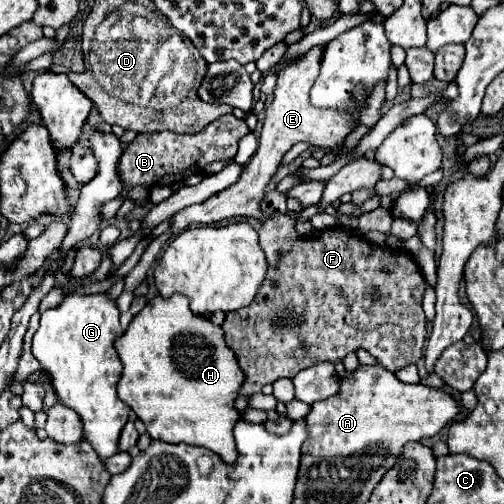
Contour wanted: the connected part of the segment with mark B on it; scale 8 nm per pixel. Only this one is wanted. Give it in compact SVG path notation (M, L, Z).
M225 114L211 122L205 130L197 134L173 134L173 132L155 132L155 134L137 134L137 138L125 148L119 160L119 174L123 184L177 184L191 174L201 174L207 164L217 160L231 160L237 154L237 142L249 134L245 120Z

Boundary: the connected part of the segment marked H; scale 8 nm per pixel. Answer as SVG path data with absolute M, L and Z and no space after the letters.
M175 294L171 298L155 296L129 324L123 336L115 340L117 354L123 362L123 376L119 380L119 398L131 406L137 418L145 424L153 440L163 440L171 444L191 444L203 446L221 456L225 464L237 460L237 448L233 438L233 426L241 418L235 408L235 398L245 380L243 370L231 348L227 348L223 338L223 328L215 326L209 318L193 314L187 298Z

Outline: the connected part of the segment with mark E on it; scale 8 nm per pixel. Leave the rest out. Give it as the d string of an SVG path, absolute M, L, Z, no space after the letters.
M325 44L313 46L305 56L301 56L297 62L289 64L287 68L283 68L277 74L277 88L275 88L273 100L265 108L265 122L263 122L261 136L259 136L259 148L251 156L249 164L245 164L243 176L239 176L239 180L235 184L231 184L231 188L225 188L223 192L217 192L215 196L211 196L205 202L193 204L193 206L177 212L171 222L173 232L181 232L189 226L191 228L209 226L209 224L215 224L219 220L233 218L233 216L261 220L259 202L267 190L267 184L271 182L273 174L277 172L277 168L281 164L283 154L295 142L305 140L305 142L311 142L313 146L319 146L325 150L335 150L357 128L357 124L347 124L347 116L343 116L343 112L331 112L331 108L315 108L309 100L309 90L315 82L315 76L319 74L319 60L323 56L323 48L325 48Z

